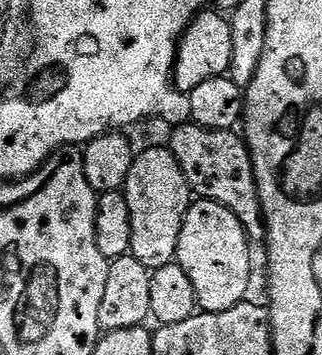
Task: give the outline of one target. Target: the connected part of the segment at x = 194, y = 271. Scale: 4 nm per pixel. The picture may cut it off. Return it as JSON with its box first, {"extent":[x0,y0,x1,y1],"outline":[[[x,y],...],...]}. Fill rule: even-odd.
{"extent":[176,198,252,312],"outline":[[[201,198],[191,203],[190,209],[182,219],[176,263],[192,281],[192,290],[196,290],[198,308],[201,311],[223,312],[247,299],[246,291],[250,288],[250,247],[252,244],[247,237],[245,226],[238,221],[236,214],[232,214],[230,208]]]}

